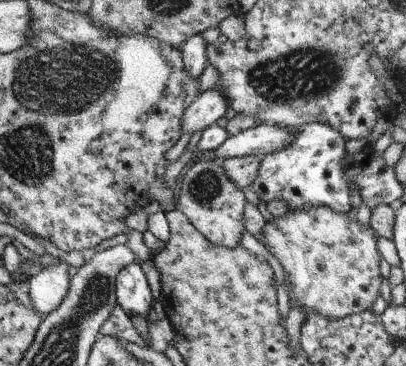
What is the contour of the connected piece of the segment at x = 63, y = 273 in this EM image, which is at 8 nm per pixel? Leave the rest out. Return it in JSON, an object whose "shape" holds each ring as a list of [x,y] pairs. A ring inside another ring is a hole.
{"shape":[[[62,261],[55,266],[48,265],[26,279],[29,284],[29,300],[33,310],[37,310],[42,316],[57,308],[67,294],[69,274],[68,265]]]}

